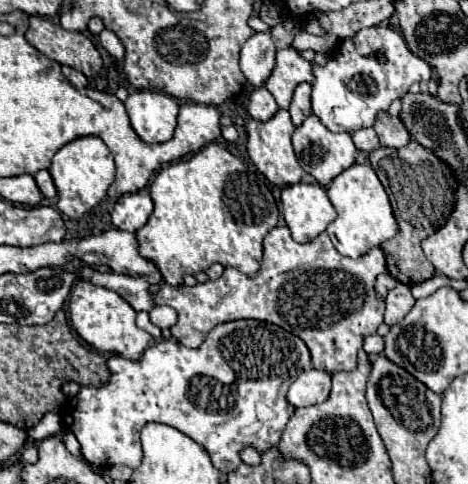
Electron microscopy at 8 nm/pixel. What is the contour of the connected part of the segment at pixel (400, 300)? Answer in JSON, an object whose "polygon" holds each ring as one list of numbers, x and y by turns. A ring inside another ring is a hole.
{"polygon":[[398,284,388,296,386,296,386,314,384,314,384,322,388,326,394,326,396,322,400,322,414,306,414,296,410,294,410,288,404,284]]}

